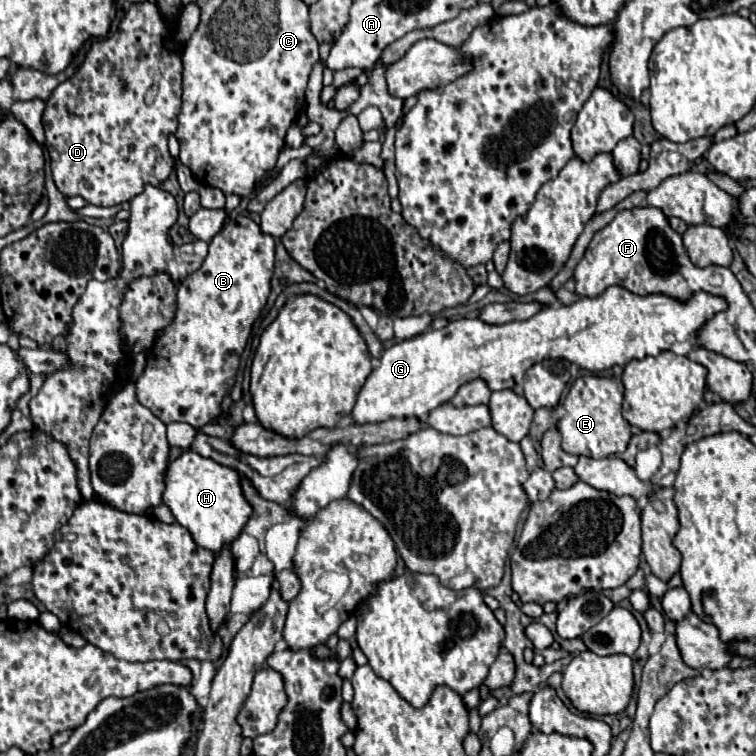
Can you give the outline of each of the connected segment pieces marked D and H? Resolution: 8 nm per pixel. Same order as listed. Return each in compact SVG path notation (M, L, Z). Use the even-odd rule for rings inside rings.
M132 4L118 30L108 38L94 42L80 70L62 82L46 100L44 130L50 154L52 176L64 196L82 196L88 204L116 206L132 200L146 184L162 184L172 168L174 158L168 152L168 136L178 126L182 94L182 54L168 32L156 4ZM156 88L152 104L146 104L146 92Z
M186 450L180 458L170 462L166 472L164 504L172 510L176 522L192 532L196 544L214 554L240 536L252 514L252 506L242 492L242 476L238 470L222 466L212 458L204 458L194 450Z

